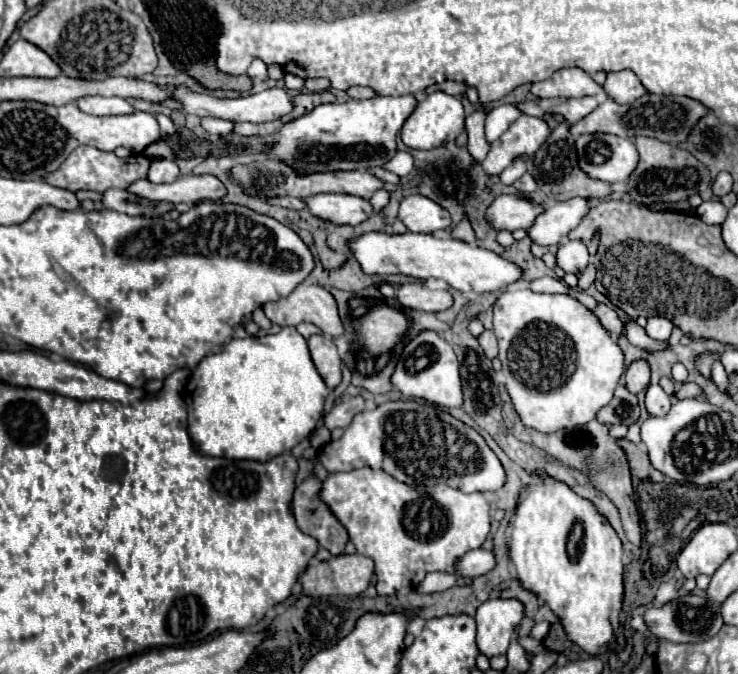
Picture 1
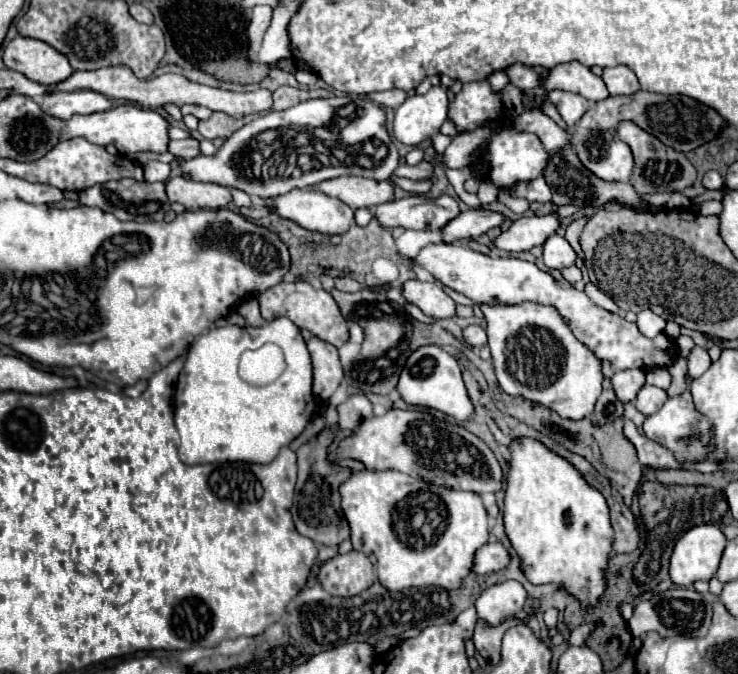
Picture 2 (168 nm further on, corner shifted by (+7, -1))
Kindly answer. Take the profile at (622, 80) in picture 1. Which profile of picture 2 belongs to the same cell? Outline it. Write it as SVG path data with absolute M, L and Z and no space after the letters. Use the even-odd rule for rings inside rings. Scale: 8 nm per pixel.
M613 66L603 70L603 80L611 92L611 96L621 96L621 94L633 94L639 90L639 80L635 72L627 66Z

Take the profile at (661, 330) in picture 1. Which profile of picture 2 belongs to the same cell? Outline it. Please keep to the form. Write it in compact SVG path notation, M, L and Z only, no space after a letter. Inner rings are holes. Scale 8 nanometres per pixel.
M641 310L637 314L637 326L641 330L641 334L645 334L647 338L655 338L657 334L661 334L665 330L665 320L657 314L653 314L653 310Z

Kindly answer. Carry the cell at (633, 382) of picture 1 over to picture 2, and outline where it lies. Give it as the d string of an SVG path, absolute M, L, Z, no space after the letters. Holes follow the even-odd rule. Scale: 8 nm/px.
M619 370L613 374L611 382L613 382L613 390L615 390L617 398L623 404L627 404L627 402L635 400L637 392L643 388L645 372L643 370Z

